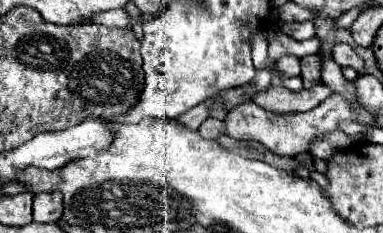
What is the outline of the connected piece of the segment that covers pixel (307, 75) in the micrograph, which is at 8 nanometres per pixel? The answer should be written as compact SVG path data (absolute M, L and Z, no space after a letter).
M313 54L313 56L301 58L301 78L303 78L305 88L315 88L315 86L323 84L321 68L323 68L321 54Z

